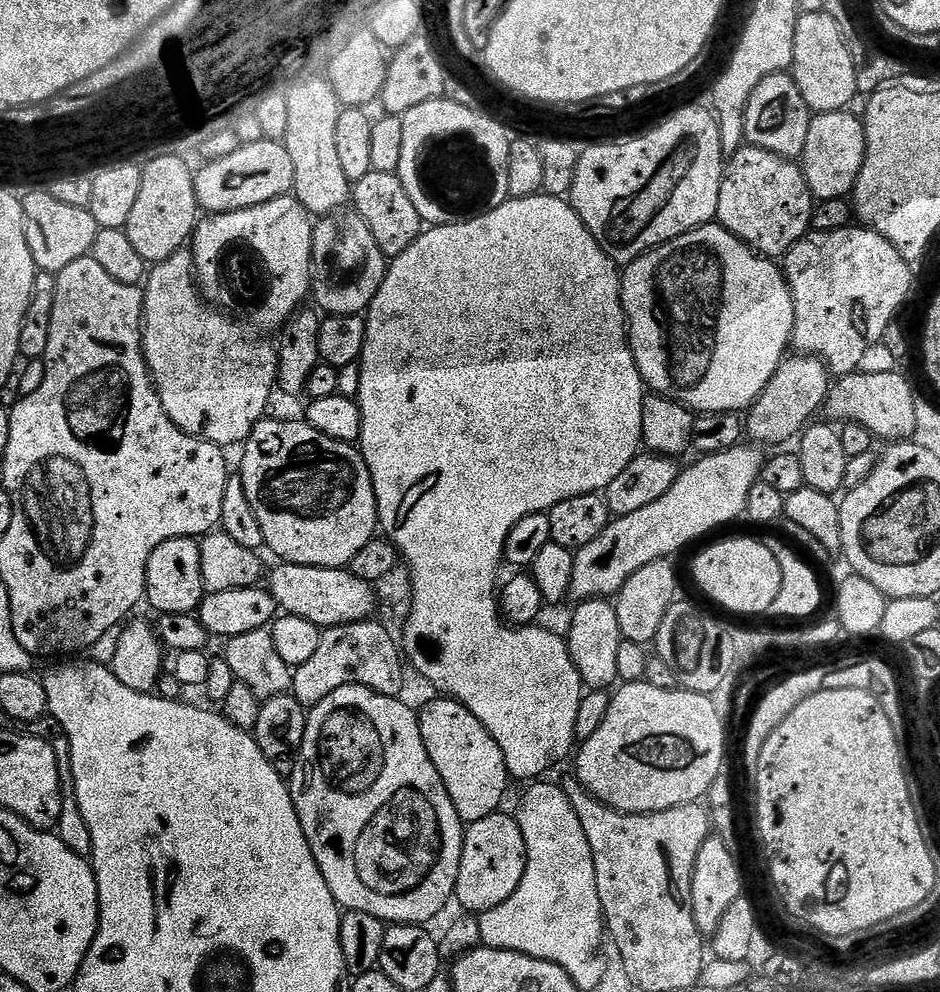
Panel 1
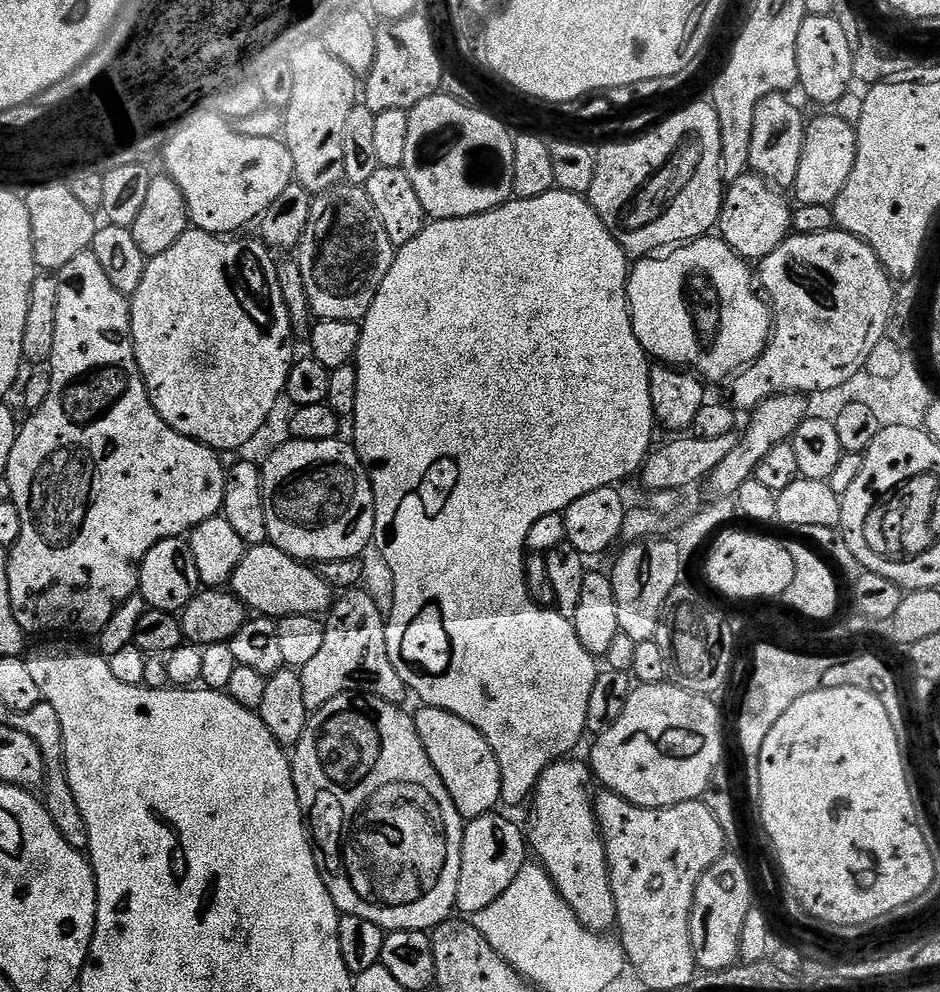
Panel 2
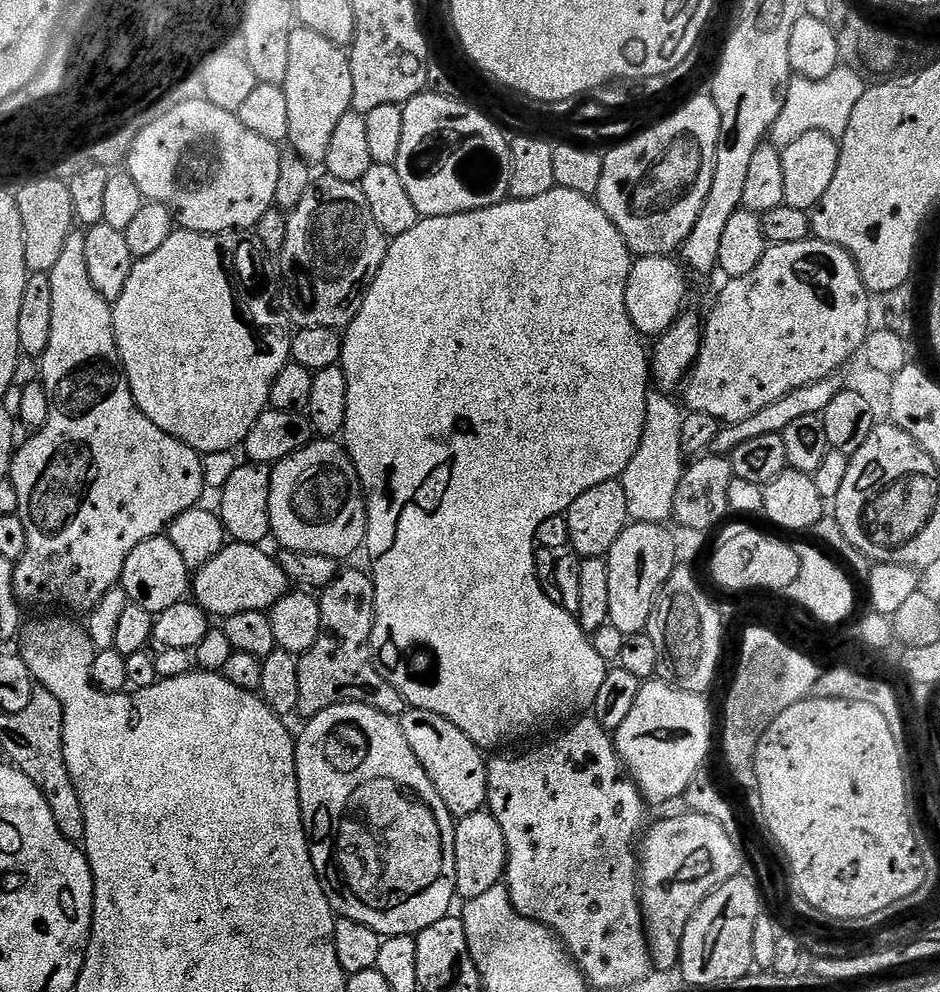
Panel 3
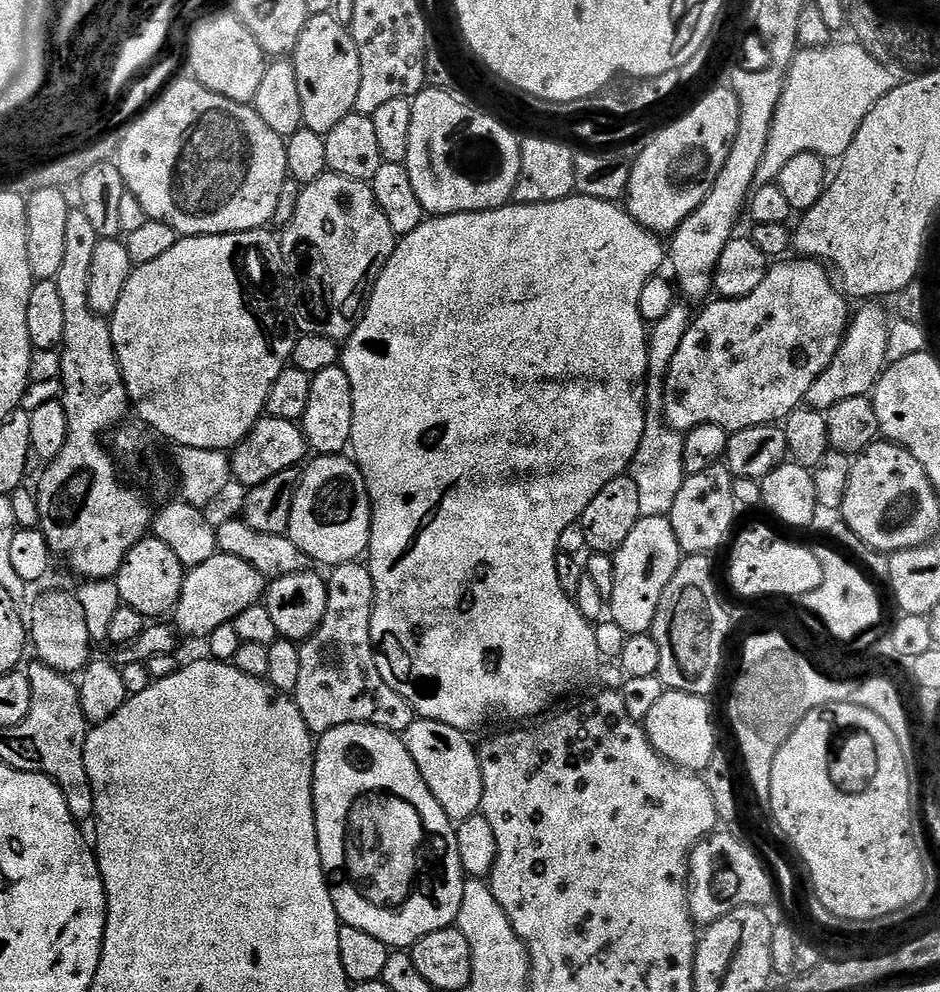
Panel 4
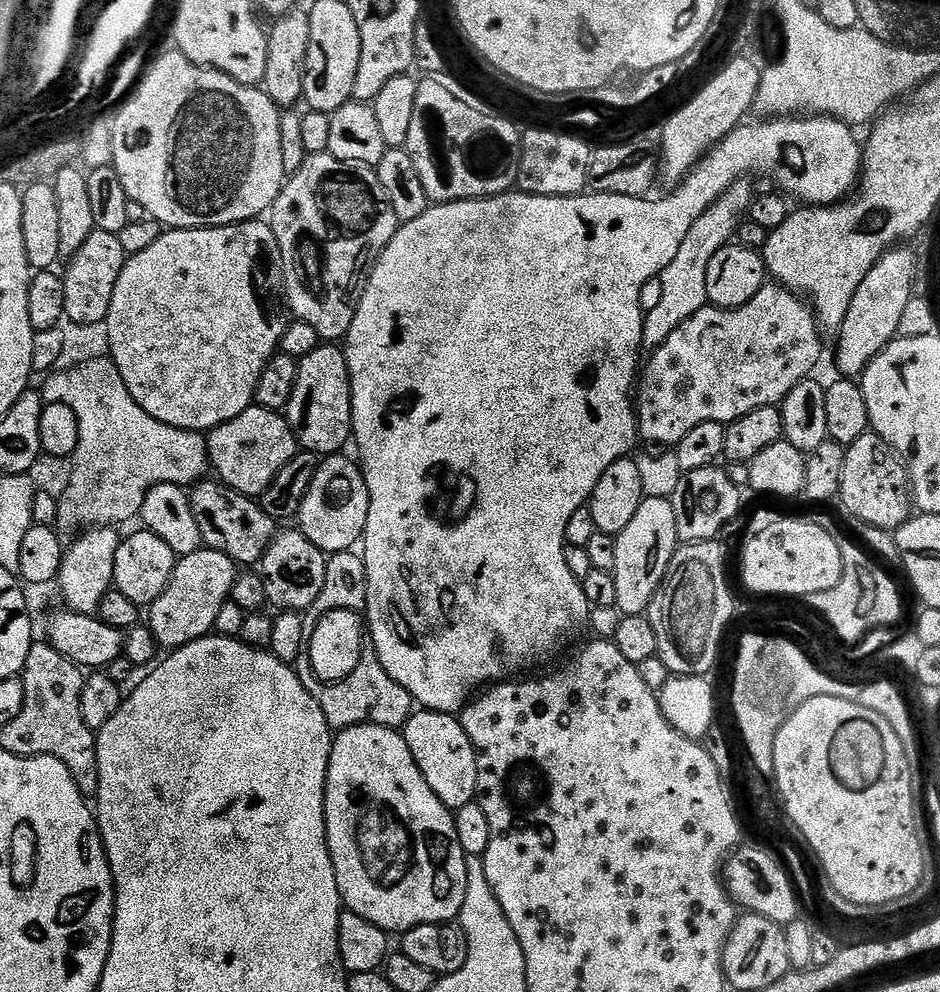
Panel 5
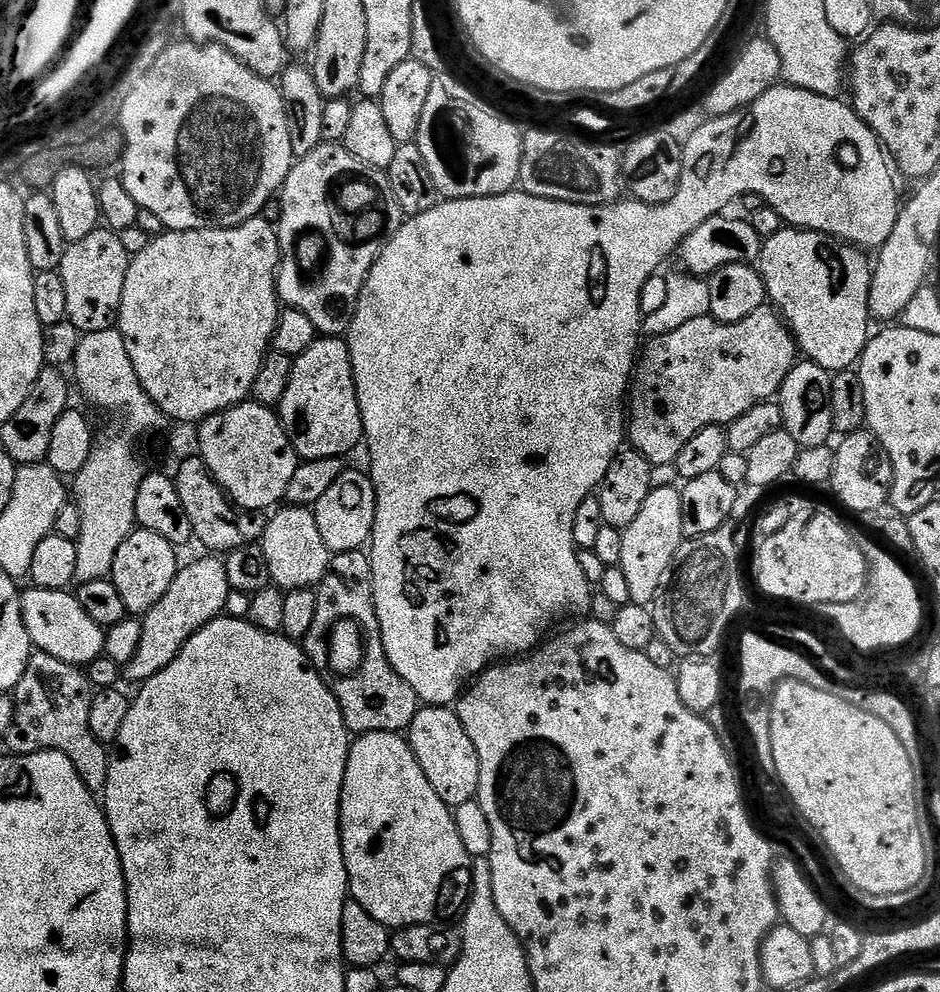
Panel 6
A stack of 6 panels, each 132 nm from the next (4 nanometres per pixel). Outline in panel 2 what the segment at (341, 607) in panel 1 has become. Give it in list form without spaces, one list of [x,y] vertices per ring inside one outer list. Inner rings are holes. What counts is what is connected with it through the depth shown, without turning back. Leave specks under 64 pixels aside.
[[[270,542],[249,547],[234,570],[230,591],[244,607],[264,618],[285,616],[323,617],[334,603],[334,589],[315,567],[295,560]]]

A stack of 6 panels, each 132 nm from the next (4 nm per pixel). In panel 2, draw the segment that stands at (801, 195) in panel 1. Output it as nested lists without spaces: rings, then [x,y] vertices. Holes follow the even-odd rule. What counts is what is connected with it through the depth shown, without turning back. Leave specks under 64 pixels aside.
[[[745,174],[731,181],[724,193],[718,235],[749,262],[765,260],[792,232],[793,209],[773,185],[755,174]]]

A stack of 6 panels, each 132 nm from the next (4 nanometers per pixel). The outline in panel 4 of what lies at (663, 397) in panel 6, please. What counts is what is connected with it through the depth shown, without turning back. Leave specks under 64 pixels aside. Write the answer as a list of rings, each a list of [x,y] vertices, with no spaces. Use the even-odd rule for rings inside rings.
[[[784,258],[779,262],[773,263],[768,269],[766,278],[750,294],[746,294],[737,300],[725,300],[723,298],[713,299],[705,303],[699,309],[700,317],[693,319],[686,330],[686,338],[682,338],[682,344],[678,346],[678,352],[674,354],[674,362],[670,362],[668,376],[664,380],[664,415],[663,419],[671,428],[675,428],[681,434],[687,434],[691,428],[699,424],[709,422],[729,422],[737,420],[735,423],[739,427],[745,428],[751,424],[764,424],[776,422],[781,418],[787,418],[795,408],[801,407],[805,403],[810,386],[822,373],[828,369],[830,362],[836,357],[840,349],[840,343],[844,340],[844,334],[848,331],[850,319],[849,301],[845,293],[828,277],[829,269],[819,260],[809,260],[807,258]]]

